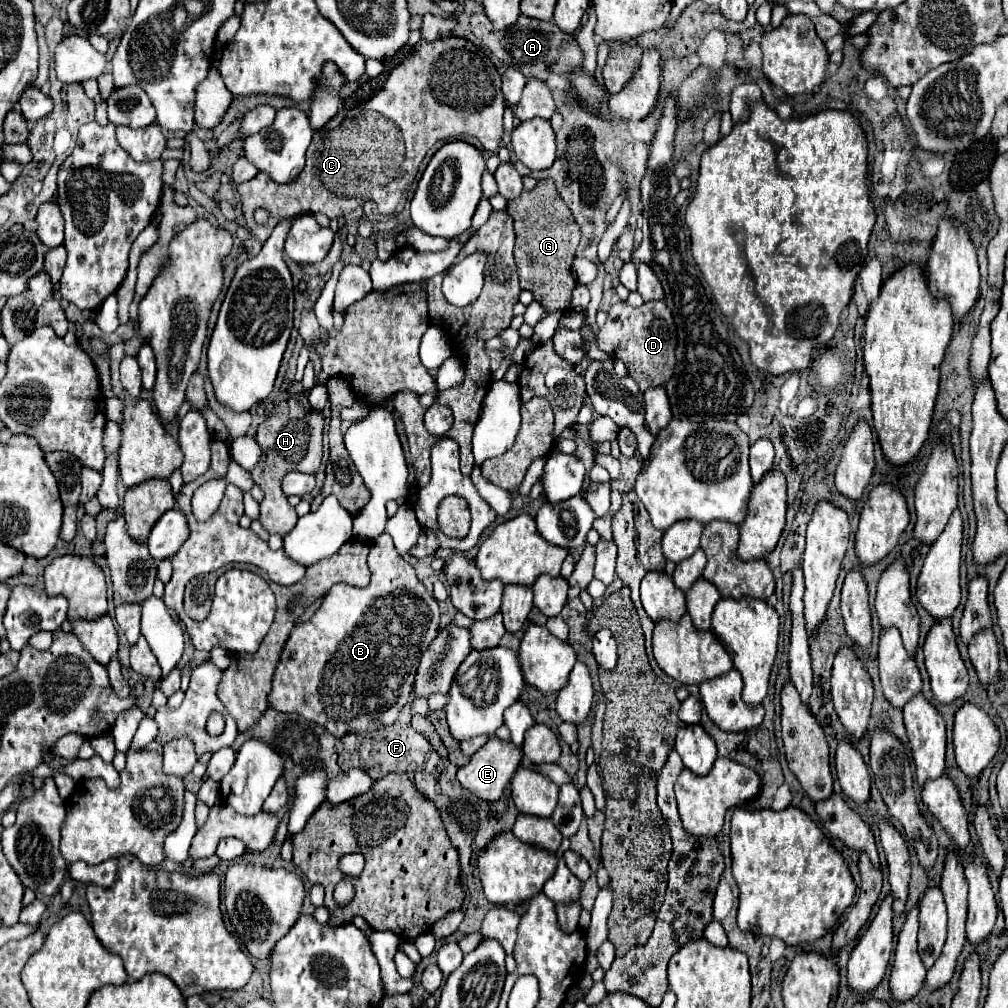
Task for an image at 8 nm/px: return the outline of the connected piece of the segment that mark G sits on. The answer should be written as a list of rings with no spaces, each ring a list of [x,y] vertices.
[[[538,180],[534,190],[524,190],[516,200],[508,202],[506,210],[514,218],[514,258],[522,290],[530,290],[548,314],[568,310],[572,290],[576,288],[576,278],[572,276],[572,260],[580,242],[580,226],[576,224],[570,208],[560,200],[554,180]]]

